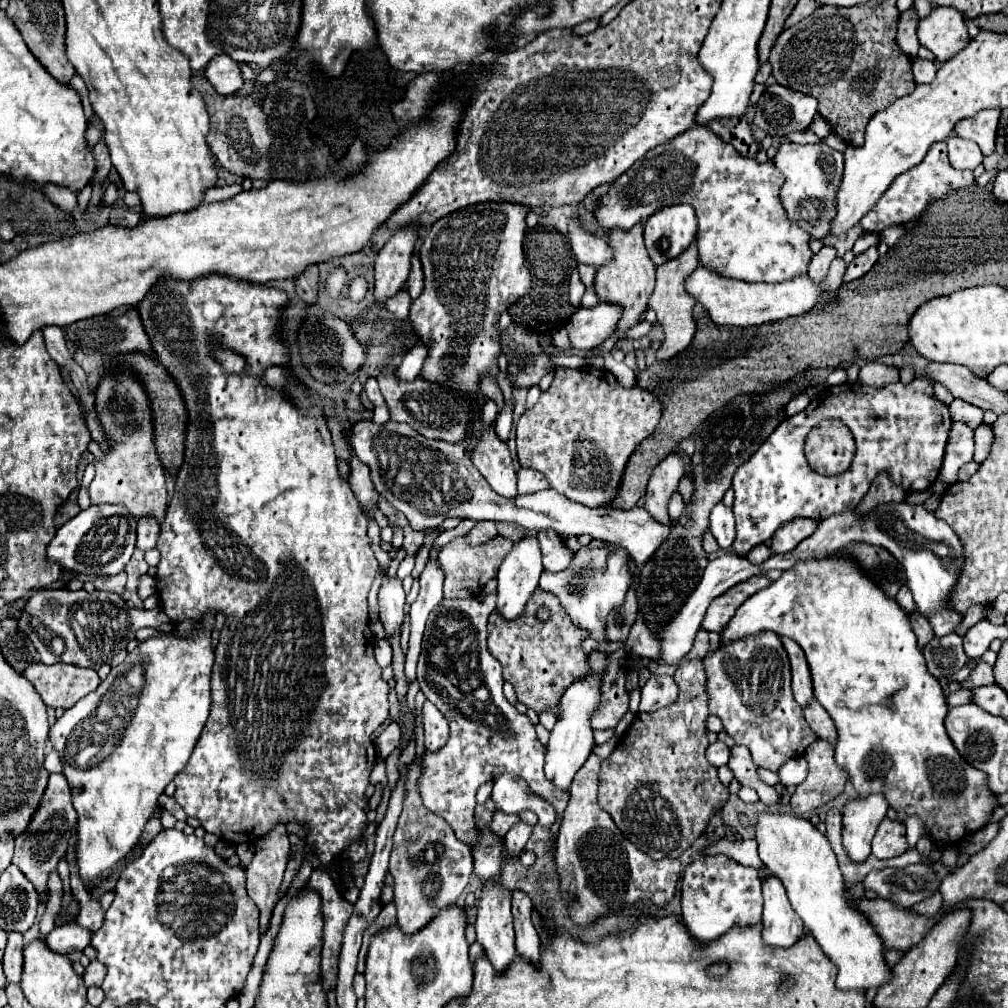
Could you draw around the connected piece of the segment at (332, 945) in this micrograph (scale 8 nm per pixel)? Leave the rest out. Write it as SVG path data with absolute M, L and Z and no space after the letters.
M315 869L309 877L309 887L321 893L321 911L325 917L321 977L323 977L325 991L329 991L337 983L337 963L339 963L343 931L349 915L353 913L353 905L343 899L343 895L339 893L337 885L333 883L327 871Z

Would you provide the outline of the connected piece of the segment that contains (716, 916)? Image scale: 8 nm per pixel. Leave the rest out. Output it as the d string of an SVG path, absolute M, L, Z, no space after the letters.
M725 855L699 857L681 875L681 917L689 933L701 941L713 941L727 933L733 925L751 925L761 919L763 897L761 877L753 867L745 867Z

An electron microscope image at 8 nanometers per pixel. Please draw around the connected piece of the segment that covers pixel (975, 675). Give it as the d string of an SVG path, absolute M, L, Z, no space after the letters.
M979 661L979 665L971 671L971 675L961 683L963 689L973 689L973 687L981 687L981 685L991 685L995 683L993 679L993 667L985 661Z

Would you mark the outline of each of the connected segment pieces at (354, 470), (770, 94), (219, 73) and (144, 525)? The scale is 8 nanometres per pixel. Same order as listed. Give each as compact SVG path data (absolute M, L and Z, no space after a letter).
M353 453L349 455L347 463L349 463L349 483L351 483L351 489L361 505L361 509L365 509L365 511L377 509L379 493L375 491L375 487L371 483L369 467L365 463L361 463Z
M775 83L767 87L765 95L757 103L755 125L769 131L771 135L781 137L791 131L805 131L811 125L815 113L815 97Z
M217 55L215 59L211 59L211 63L205 69L205 75L211 81L211 85L223 95L237 93L245 83L239 63L233 61L229 55Z
M141 517L137 523L137 549L147 551L153 549L159 537L159 521L151 521L151 517Z

